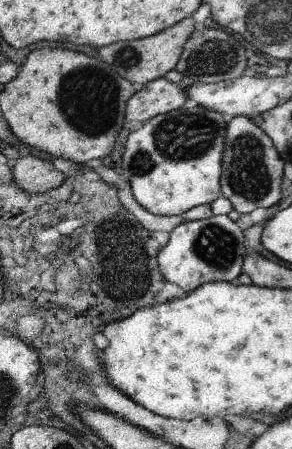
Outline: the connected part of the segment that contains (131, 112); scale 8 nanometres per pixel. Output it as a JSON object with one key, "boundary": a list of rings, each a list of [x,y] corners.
{"boundary":[[[155,79],[139,87],[135,95],[129,97],[125,107],[125,121],[147,123],[151,117],[171,113],[187,101],[187,91],[183,83],[171,83],[167,79]]]}

